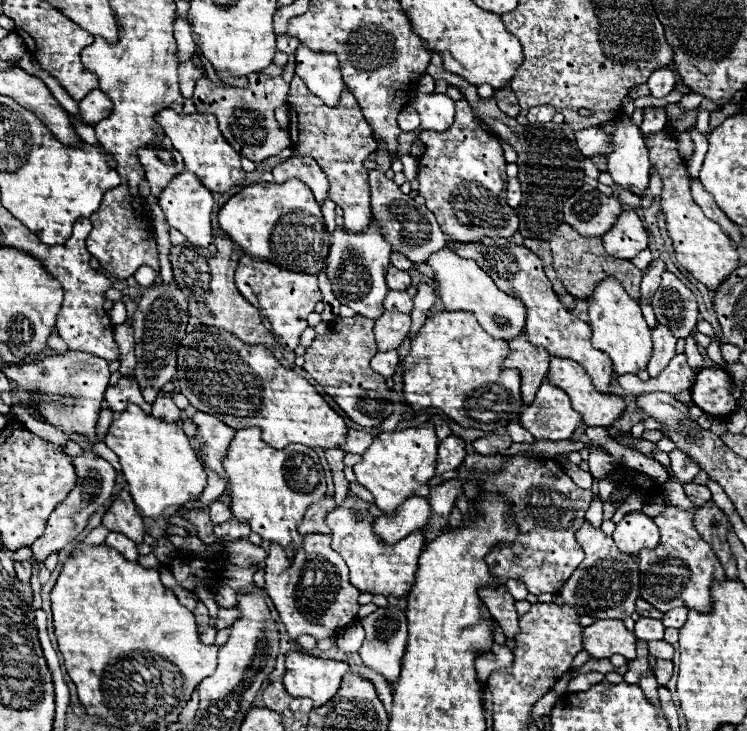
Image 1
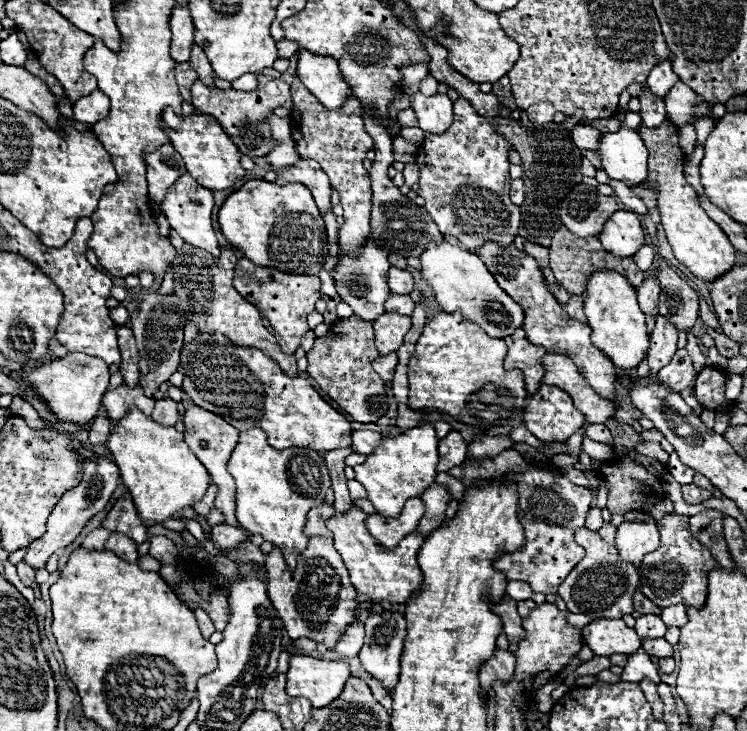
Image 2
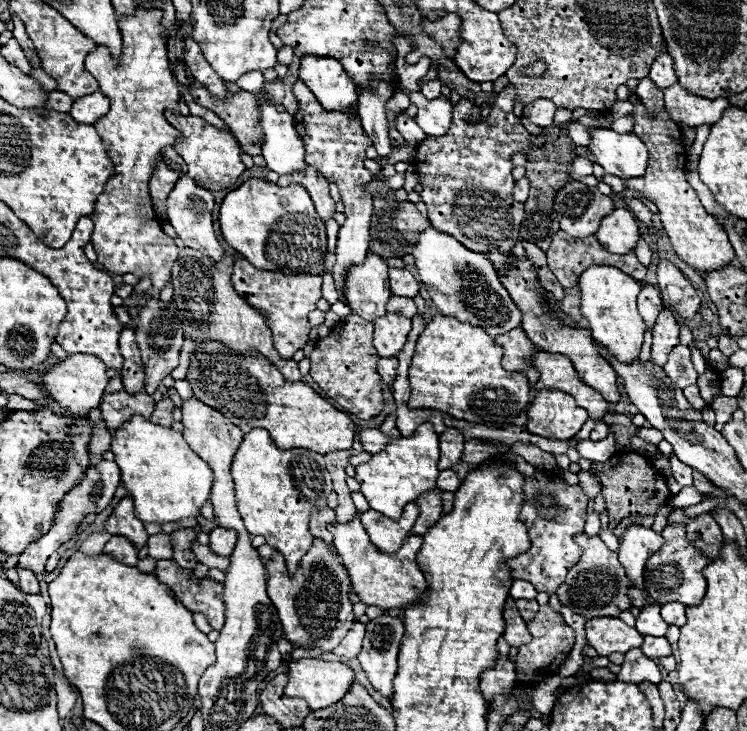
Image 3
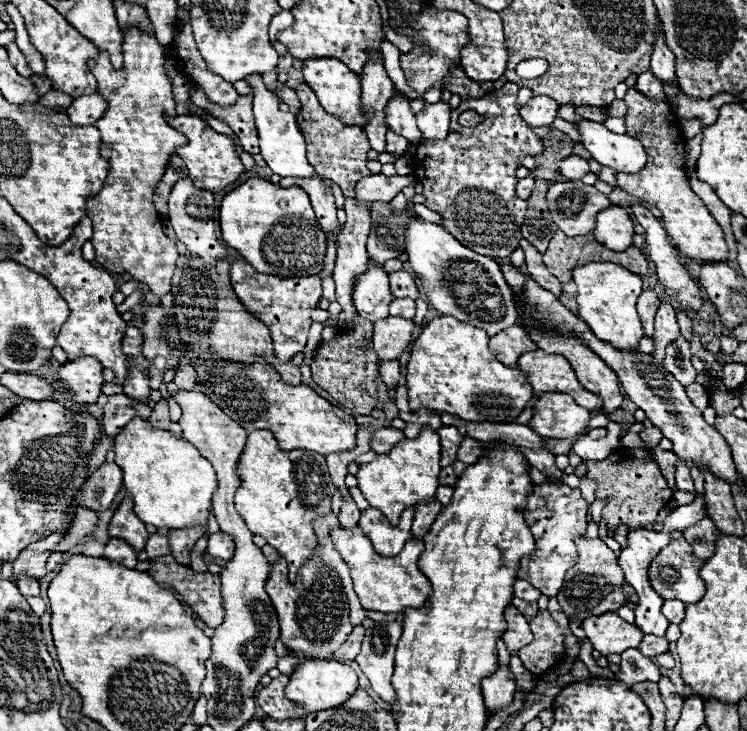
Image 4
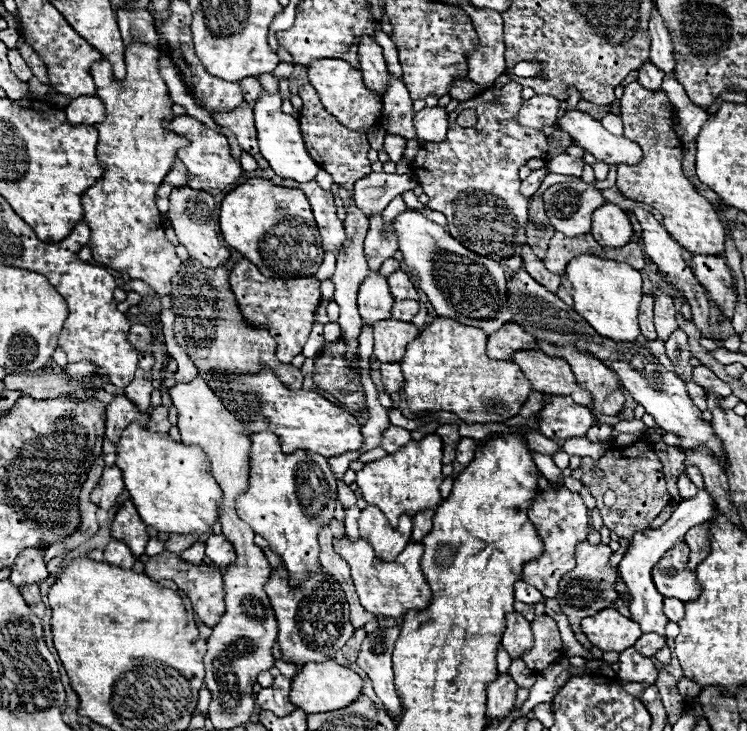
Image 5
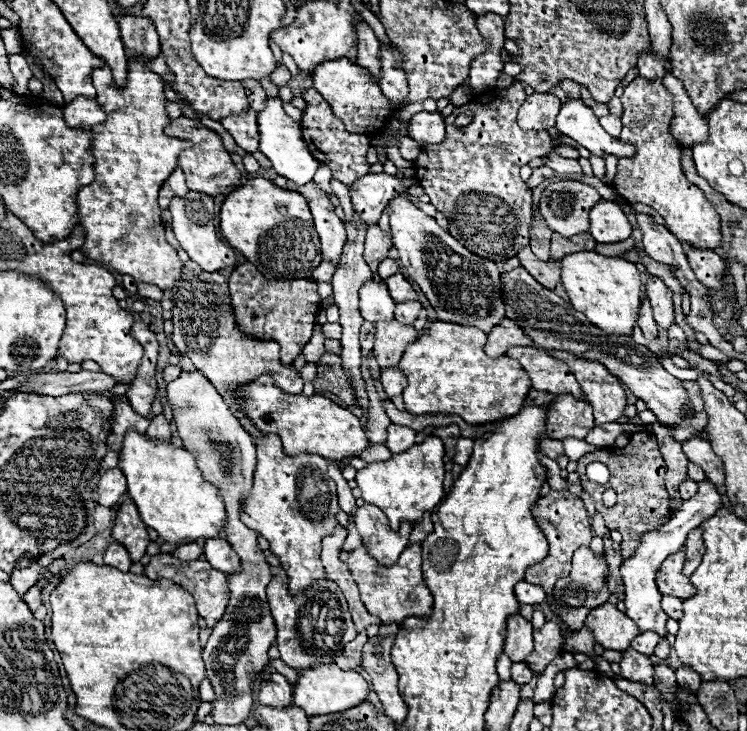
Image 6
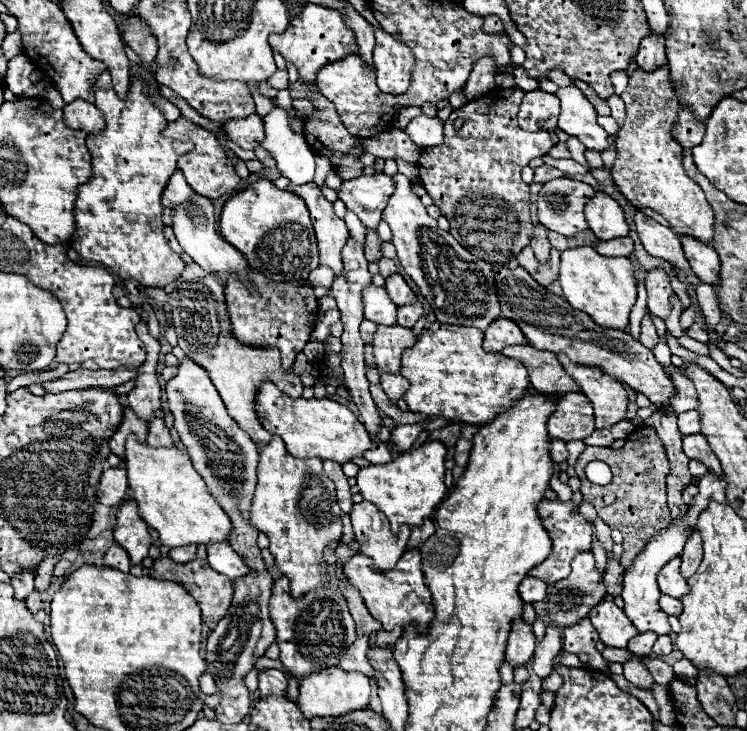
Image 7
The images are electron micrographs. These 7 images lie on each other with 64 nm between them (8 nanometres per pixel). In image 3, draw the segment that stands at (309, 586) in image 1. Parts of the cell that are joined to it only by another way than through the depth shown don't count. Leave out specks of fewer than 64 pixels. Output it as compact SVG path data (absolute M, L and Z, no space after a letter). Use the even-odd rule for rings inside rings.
M316 538L312 550L302 560L304 566L288 578L288 570L282 554L274 554L268 562L268 596L278 610L284 638L300 648L320 648L322 652L332 652L354 624L350 596L350 578L342 568L342 562L332 556L328 546Z

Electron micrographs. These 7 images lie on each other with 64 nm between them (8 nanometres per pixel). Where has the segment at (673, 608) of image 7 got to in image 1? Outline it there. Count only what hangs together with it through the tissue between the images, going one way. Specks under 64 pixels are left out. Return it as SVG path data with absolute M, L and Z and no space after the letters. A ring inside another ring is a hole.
M686 606L672 608L672 610L664 612L662 622L664 622L666 628L680 628L680 626L684 626L684 622L686 622L686 614L688 614L688 608L686 608Z

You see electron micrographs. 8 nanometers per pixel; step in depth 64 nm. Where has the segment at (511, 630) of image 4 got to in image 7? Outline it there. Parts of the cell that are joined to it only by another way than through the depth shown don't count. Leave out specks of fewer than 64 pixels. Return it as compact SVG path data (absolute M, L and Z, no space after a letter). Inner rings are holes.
M518 620L516 624L512 624L512 632L506 648L506 662L510 666L526 666L532 660L534 644L536 638L532 628L524 620Z

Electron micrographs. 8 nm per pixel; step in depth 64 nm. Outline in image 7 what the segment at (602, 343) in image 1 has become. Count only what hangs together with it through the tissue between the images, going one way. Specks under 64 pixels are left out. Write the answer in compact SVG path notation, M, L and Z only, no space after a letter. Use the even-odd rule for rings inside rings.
M590 246L568 248L560 256L558 282L562 284L564 298L572 308L586 312L600 326L626 330L630 310L636 302L636 280L634 280L632 262L628 258L602 256Z

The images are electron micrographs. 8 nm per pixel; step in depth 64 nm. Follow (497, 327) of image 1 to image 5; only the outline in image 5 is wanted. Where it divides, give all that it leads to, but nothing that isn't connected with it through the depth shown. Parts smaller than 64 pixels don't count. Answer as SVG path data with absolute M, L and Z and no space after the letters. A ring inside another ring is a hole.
M410 208L394 218L394 232L398 236L398 248L404 254L402 262L418 280L418 286L440 318L452 318L460 324L482 328L486 334L494 334L504 322L512 322L506 274L498 262L472 254L472 250L464 248L442 226Z

